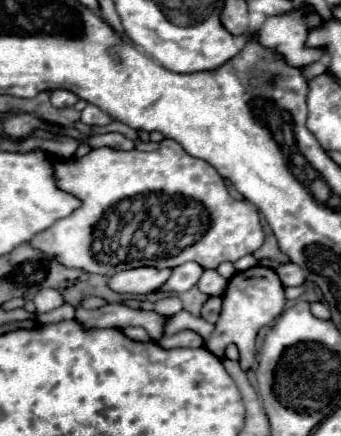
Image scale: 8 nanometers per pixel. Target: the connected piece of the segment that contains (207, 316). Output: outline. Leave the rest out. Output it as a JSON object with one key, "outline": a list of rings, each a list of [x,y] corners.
{"outline":[[[209,297],[201,309],[201,317],[209,323],[215,323],[217,317],[219,317],[219,311],[221,311],[221,299],[219,297]]]}

